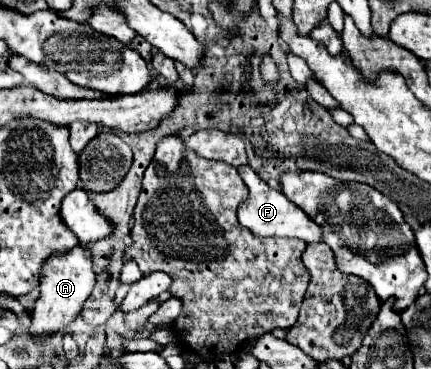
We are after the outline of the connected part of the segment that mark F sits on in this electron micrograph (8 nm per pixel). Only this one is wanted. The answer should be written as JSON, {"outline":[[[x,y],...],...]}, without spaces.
{"outline":[[[241,166],[237,168],[239,176],[243,178],[249,194],[245,198],[243,204],[239,204],[239,222],[251,230],[255,236],[291,236],[291,238],[299,238],[303,242],[321,242],[321,228],[317,224],[313,224],[313,220],[309,220],[309,216],[305,216],[305,212],[301,212],[301,208],[297,208],[291,200],[287,200],[279,190],[273,190],[267,182],[263,182],[251,166]]]}

